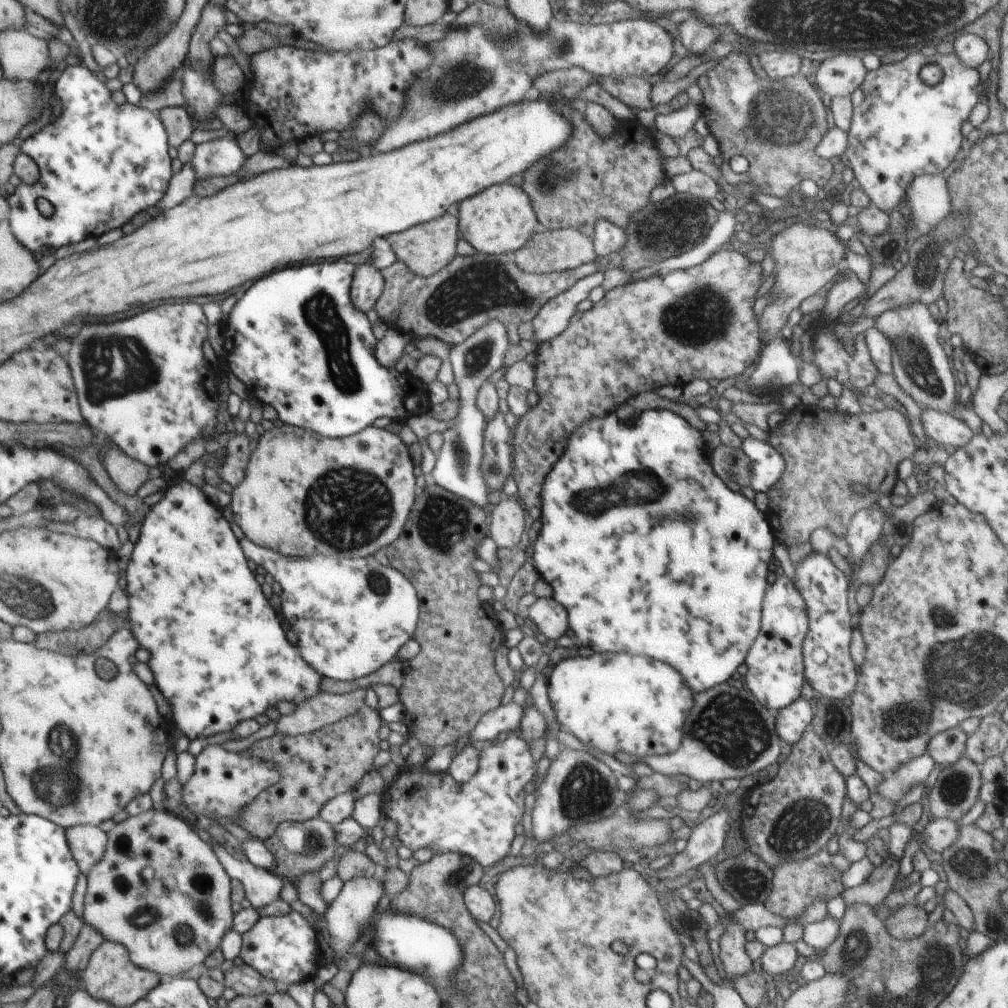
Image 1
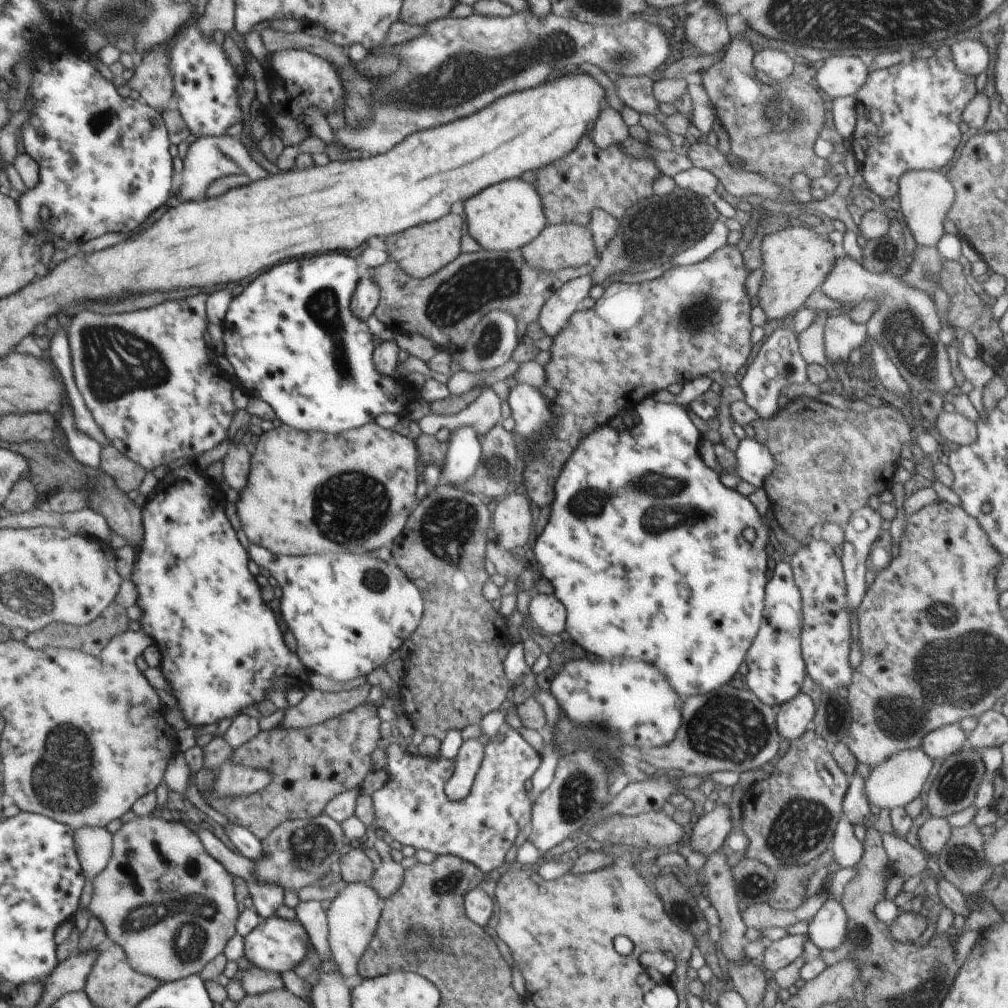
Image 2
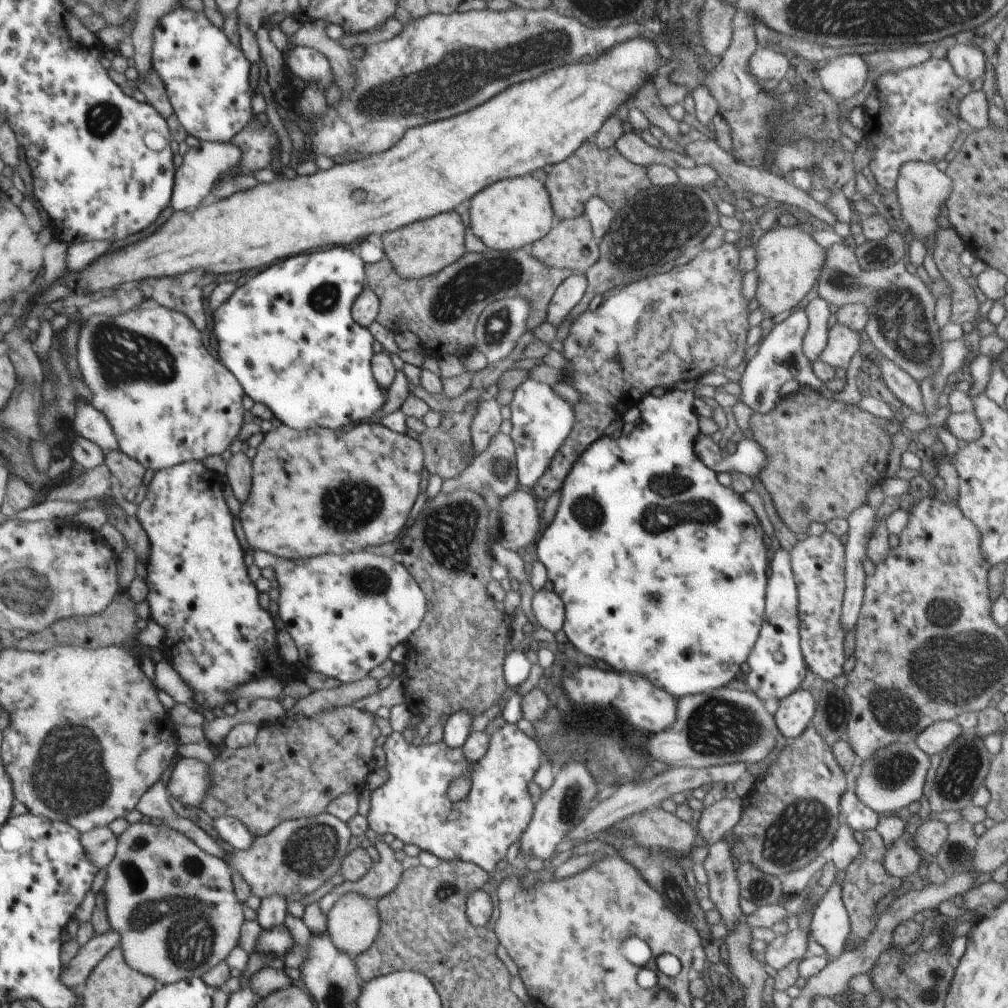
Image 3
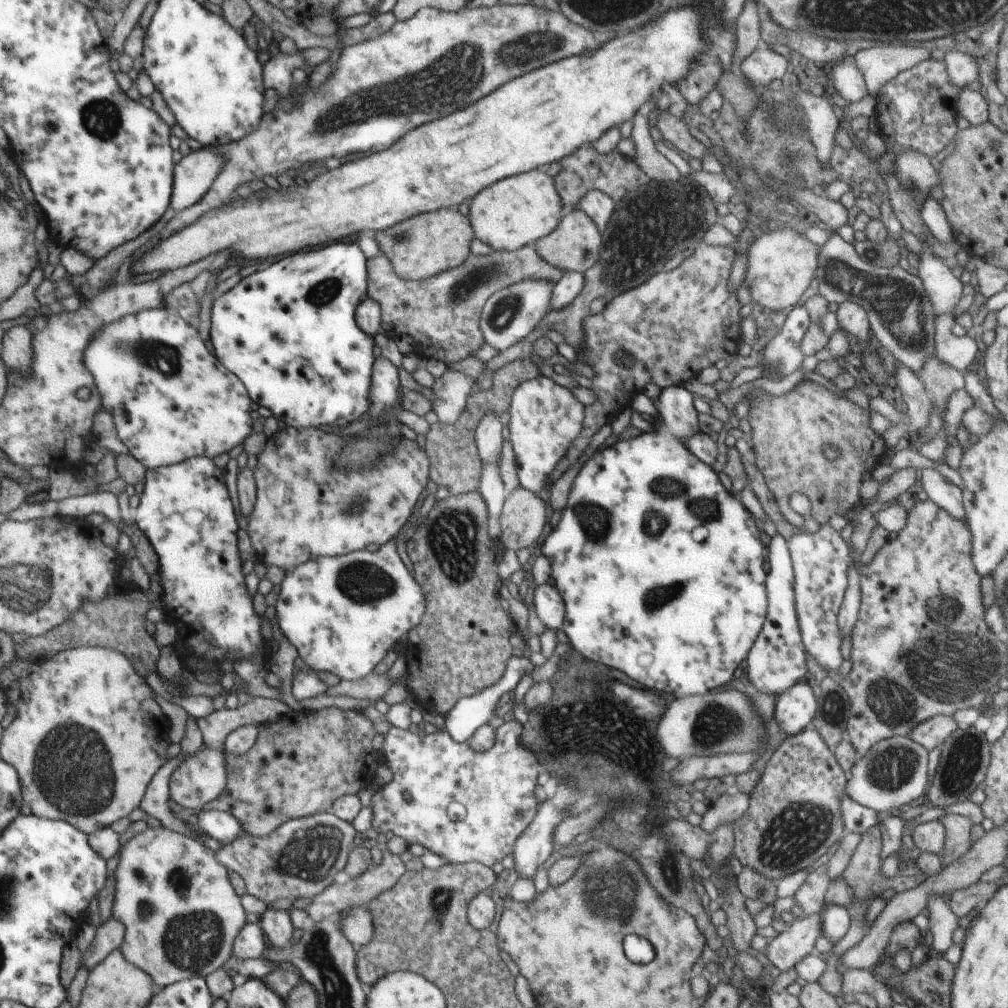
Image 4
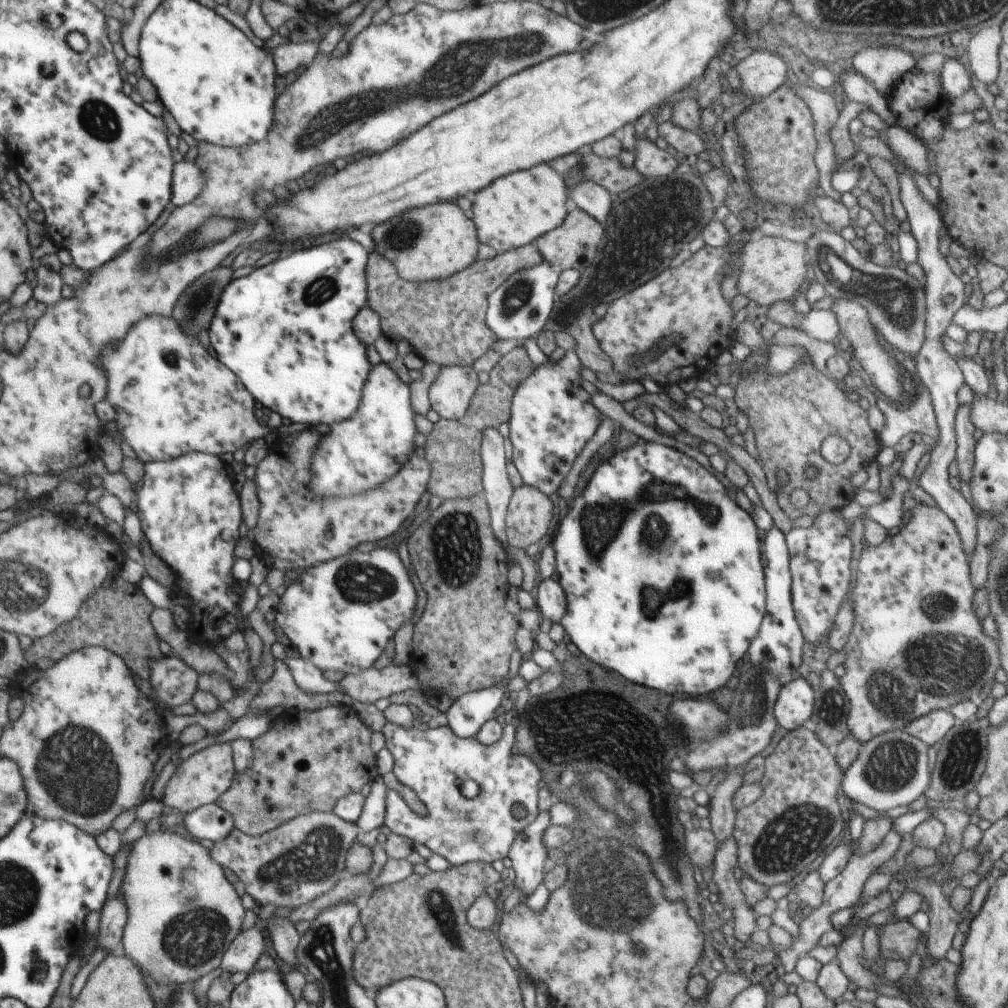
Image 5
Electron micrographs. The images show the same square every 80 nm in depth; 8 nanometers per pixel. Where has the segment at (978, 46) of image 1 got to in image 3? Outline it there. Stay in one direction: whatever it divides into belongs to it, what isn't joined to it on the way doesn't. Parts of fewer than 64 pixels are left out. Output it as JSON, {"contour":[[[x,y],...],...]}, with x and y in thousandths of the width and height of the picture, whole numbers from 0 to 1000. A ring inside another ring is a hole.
{"contour":[[[947,44],[940,49],[939,59],[946,71],[955,78],[965,81],[976,74],[978,69],[978,56],[969,46],[962,44]]]}

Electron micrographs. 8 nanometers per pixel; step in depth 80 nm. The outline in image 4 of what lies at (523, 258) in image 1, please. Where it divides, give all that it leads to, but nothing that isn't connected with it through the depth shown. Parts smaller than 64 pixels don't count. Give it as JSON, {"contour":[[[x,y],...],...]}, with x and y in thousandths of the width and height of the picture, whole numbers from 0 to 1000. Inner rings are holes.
{"contour":[[[574,206],[562,212],[555,223],[544,234],[528,241],[530,248],[544,261],[560,270],[580,271],[593,260],[597,237],[589,219]]]}

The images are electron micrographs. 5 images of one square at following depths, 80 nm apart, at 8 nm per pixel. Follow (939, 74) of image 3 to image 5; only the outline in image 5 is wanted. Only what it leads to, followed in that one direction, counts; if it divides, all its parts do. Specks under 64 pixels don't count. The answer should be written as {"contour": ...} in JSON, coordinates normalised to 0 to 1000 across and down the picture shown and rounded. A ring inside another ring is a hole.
{"contour":[[[909,67],[897,72],[884,86],[884,94],[879,97],[879,109],[884,111],[886,123],[907,134],[913,143],[929,142],[936,137],[937,126],[942,113],[942,100],[945,98],[936,86],[934,73],[913,70]]]}

